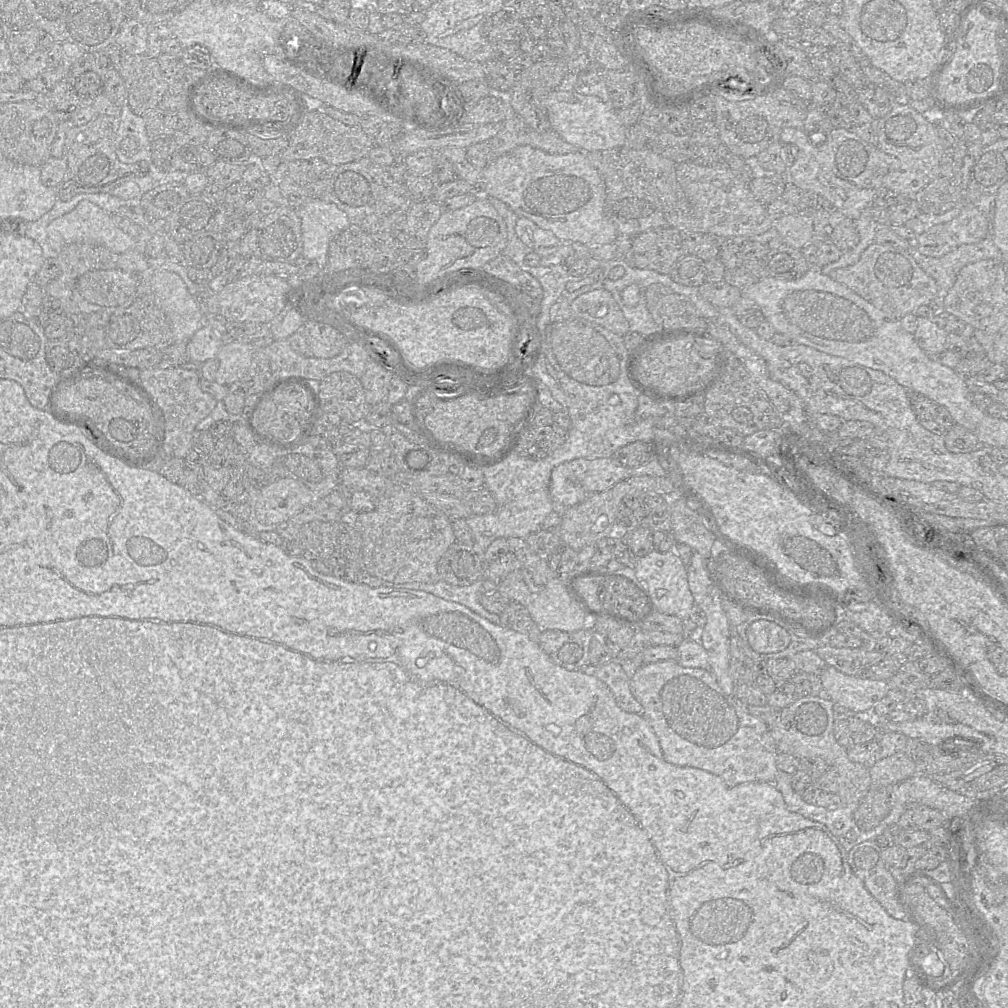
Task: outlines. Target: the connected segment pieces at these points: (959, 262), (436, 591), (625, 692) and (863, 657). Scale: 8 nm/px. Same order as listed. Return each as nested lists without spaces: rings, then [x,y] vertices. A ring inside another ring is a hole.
[[[986,237],[978,243],[960,245],[939,258],[925,256],[911,246],[908,252],[935,280],[940,291],[940,299],[942,294],[946,294],[952,288],[958,273],[967,264],[988,259],[1001,260],[1001,252],[991,237]]]
[[[443,580],[436,583],[402,583],[402,585],[386,583],[381,587],[396,590],[416,590],[430,593],[447,601],[456,602],[468,607],[471,611],[487,619],[493,624],[500,625],[499,615],[488,612],[480,603],[483,580],[478,580],[469,586],[453,586]]]
[[[608,662],[595,671],[595,677],[607,685],[617,705],[624,711],[642,714],[642,705],[630,688],[630,676],[617,662]]]
[[[829,644],[818,647],[815,652],[828,666],[851,676],[862,675],[865,670],[886,658],[884,653],[866,651],[861,647],[835,648]]]

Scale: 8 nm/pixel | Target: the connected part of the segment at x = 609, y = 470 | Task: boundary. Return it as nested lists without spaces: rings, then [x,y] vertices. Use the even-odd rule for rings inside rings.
[[[613,458],[584,459],[569,461],[573,478],[587,494],[603,492],[615,484],[631,477],[630,469]]]

